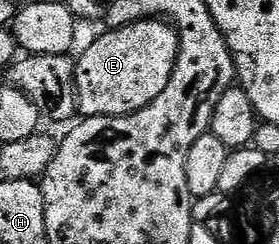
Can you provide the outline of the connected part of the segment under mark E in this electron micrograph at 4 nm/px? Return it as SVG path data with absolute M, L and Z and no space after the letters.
M145 18L135 24L127 24L116 28L109 28L104 31L85 51L78 57L75 62L73 79L77 89L77 108L84 117L87 118L121 118L124 114L134 114L163 88L167 88L167 80L171 80L171 72L177 66L177 53L179 52L179 40L177 31L170 23L159 18Z

